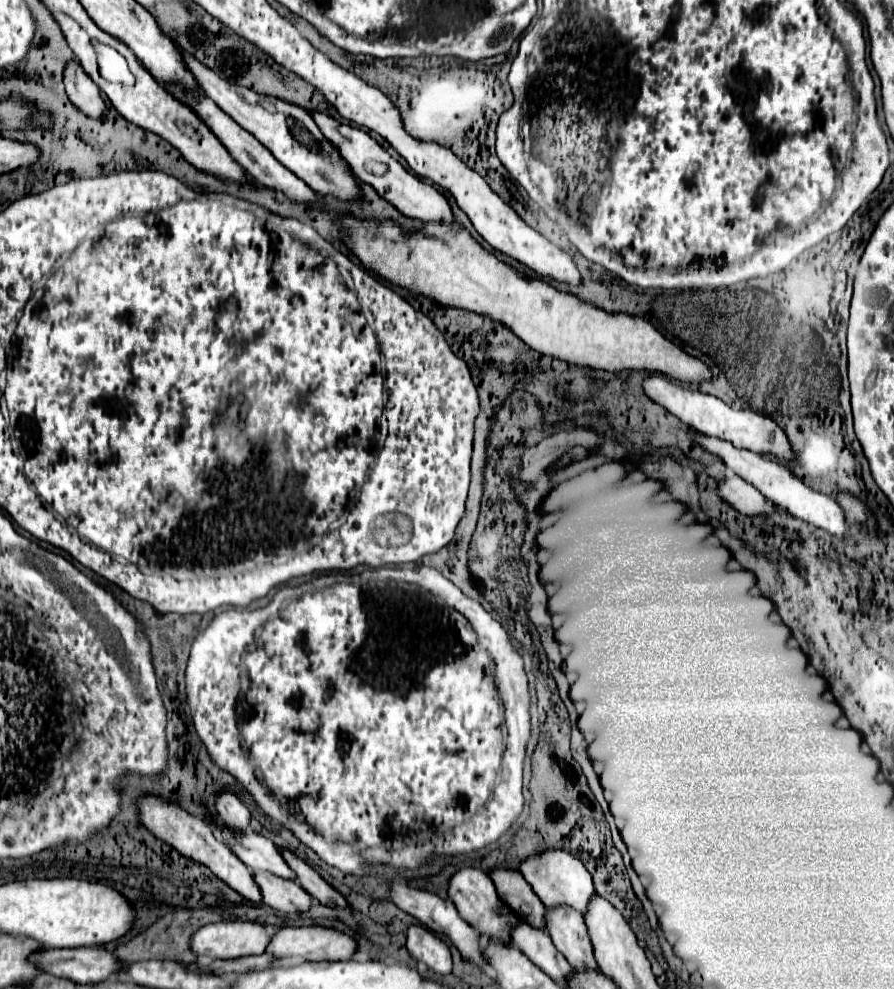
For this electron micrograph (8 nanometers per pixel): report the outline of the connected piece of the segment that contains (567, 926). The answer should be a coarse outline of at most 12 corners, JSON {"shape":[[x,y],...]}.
{"shape":[[549,909],[549,935],[575,971],[599,971],[583,917]]}

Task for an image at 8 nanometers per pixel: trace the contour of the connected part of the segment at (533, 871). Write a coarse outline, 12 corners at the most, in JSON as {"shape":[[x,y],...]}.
{"shape":[[547,851],[521,875],[547,907],[581,915],[597,895],[591,873],[571,853]]}

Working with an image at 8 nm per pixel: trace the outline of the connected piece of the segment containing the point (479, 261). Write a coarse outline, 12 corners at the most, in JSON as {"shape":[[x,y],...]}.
{"shape":[[341,217],[367,269],[543,355],[695,383],[651,323],[525,277],[457,223]]}

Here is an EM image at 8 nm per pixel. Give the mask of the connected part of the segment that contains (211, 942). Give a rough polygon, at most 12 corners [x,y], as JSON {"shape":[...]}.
{"shape":[[219,921],[197,929],[197,957],[261,955],[269,933],[257,923]]}

